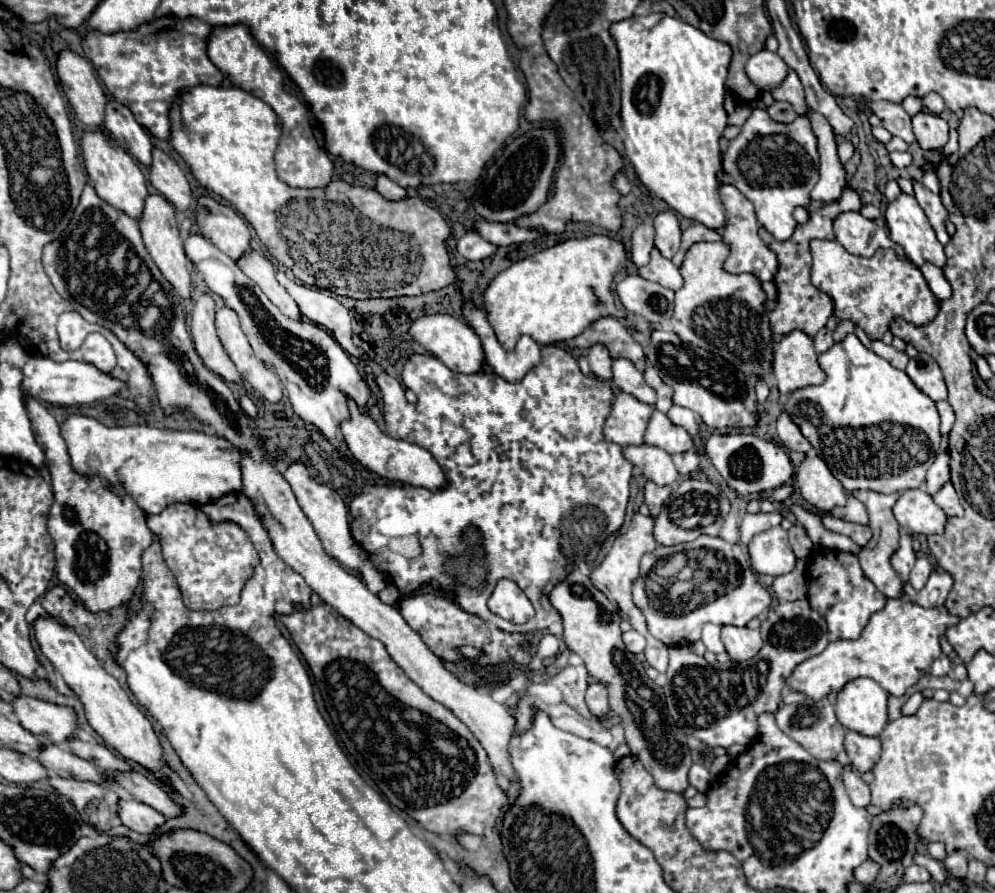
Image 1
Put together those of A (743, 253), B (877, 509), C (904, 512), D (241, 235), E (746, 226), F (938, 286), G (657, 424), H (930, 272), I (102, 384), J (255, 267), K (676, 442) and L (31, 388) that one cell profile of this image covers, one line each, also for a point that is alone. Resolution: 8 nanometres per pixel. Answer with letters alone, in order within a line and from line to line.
A E
B
C
D
F H
G K
I L
J

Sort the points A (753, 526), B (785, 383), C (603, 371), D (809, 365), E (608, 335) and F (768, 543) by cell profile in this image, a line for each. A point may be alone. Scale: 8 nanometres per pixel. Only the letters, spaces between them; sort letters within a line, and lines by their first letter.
A
B D
C
E
F

